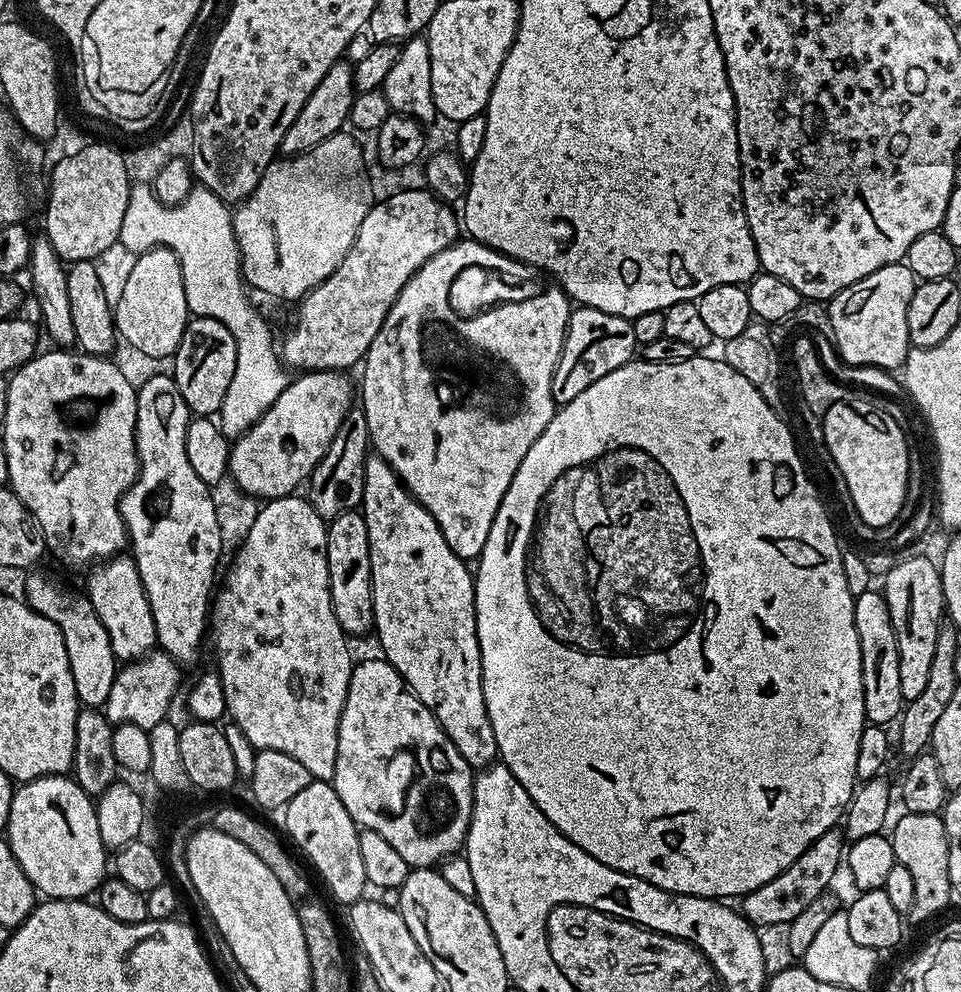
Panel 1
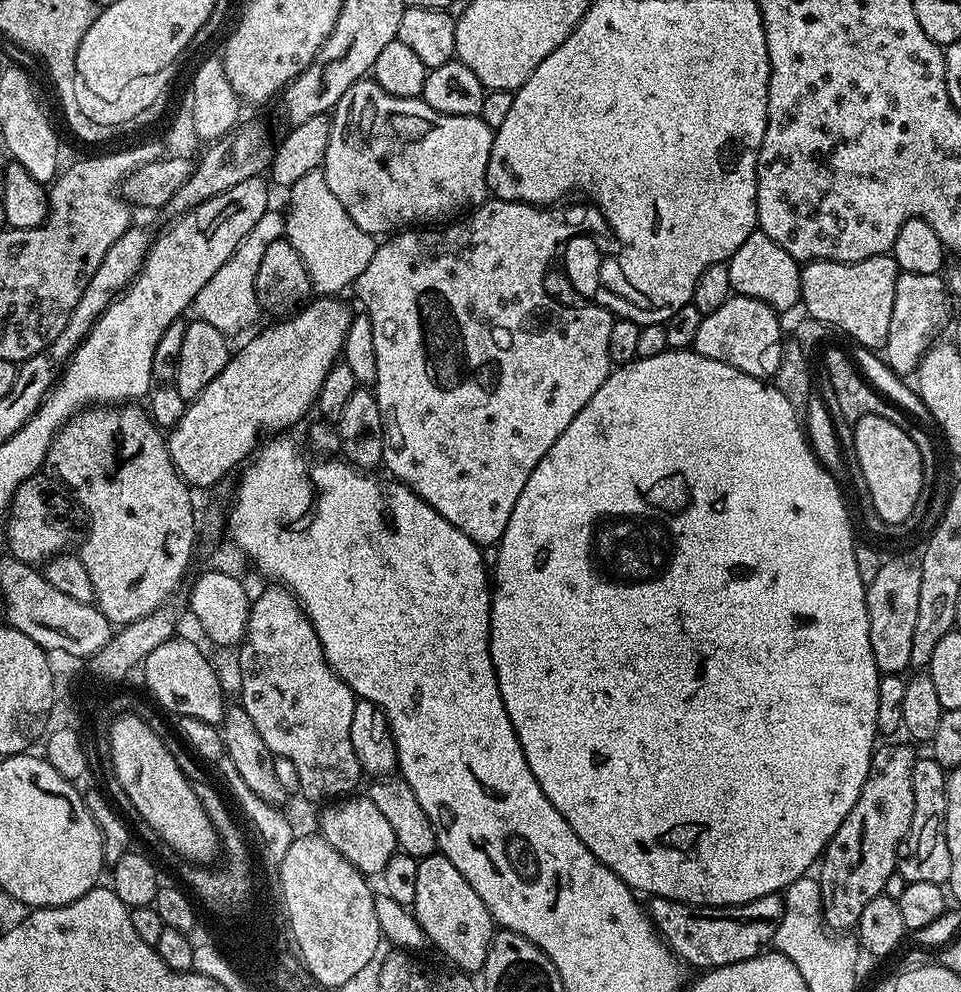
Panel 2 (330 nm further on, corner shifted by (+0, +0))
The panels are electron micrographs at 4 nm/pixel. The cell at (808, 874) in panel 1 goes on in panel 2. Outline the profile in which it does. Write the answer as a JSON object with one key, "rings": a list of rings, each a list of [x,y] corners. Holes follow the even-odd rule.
{"rings":[[[779,895],[763,896],[754,902],[735,904],[733,908],[702,908],[698,904],[683,904],[661,896],[647,901],[646,911],[656,933],[679,956],[685,965],[707,970],[724,964],[737,964],[761,955],[772,944],[778,922],[784,913],[784,901]]]}

